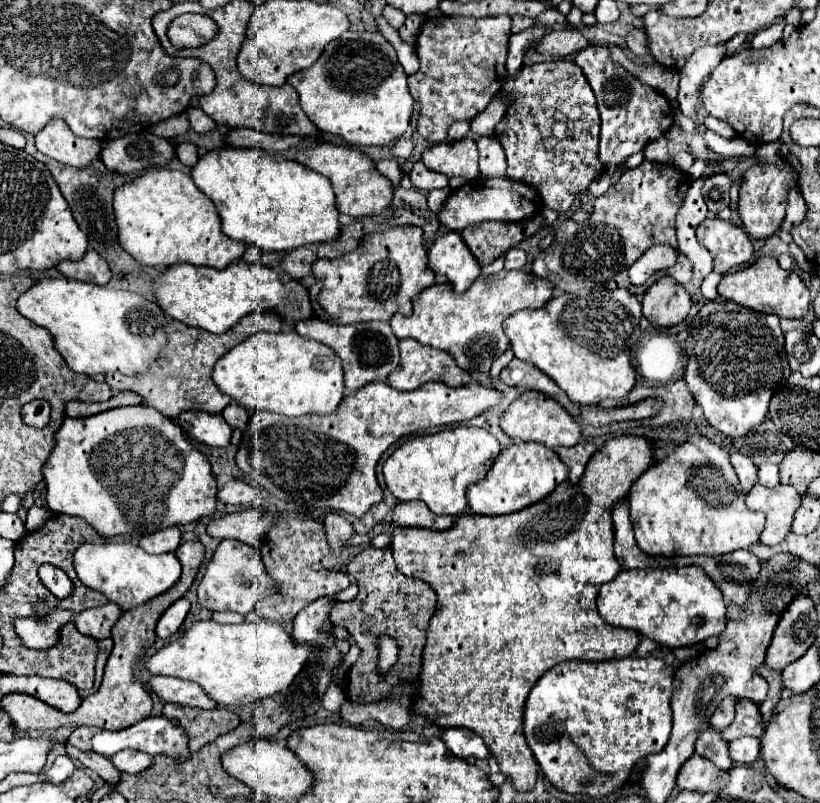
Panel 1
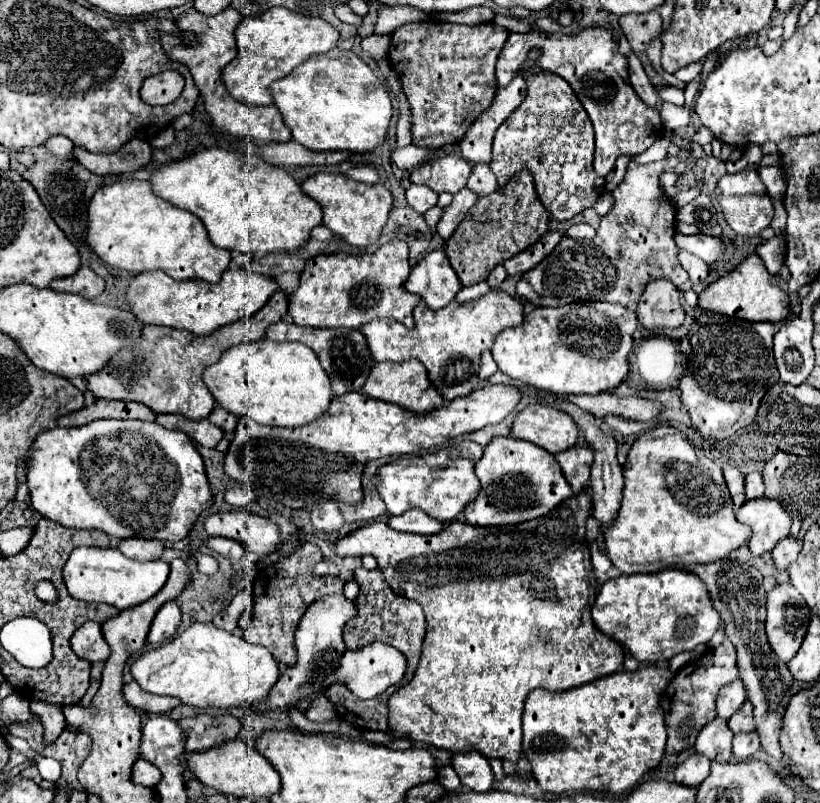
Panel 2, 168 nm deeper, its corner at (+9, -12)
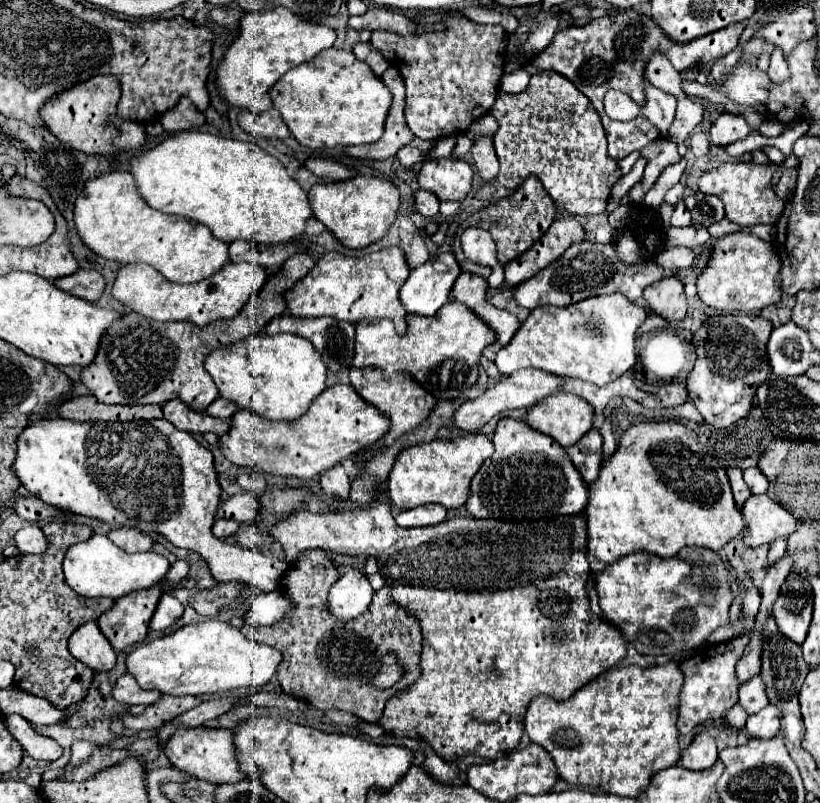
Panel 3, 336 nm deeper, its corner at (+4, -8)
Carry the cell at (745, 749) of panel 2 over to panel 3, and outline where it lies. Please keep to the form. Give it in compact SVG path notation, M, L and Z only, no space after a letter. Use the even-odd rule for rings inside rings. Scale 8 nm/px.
M768 704L766 708L762 708L762 712L756 712L748 718L746 728L754 738L772 738L780 730L780 718L782 710L774 704Z

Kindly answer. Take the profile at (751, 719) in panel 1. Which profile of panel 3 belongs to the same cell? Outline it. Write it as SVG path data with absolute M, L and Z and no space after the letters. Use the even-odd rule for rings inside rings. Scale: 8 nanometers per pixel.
M754 676L750 680L746 680L746 684L740 684L740 706L748 712L760 712L768 700L766 700L766 686L762 684L762 676Z

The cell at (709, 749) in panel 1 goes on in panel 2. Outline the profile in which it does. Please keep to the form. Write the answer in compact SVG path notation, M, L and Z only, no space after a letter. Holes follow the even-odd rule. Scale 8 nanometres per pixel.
M715 718L699 732L695 742L695 752L701 756L707 756L711 762L731 764L733 762L731 740L733 740L733 734L727 728L727 722Z

